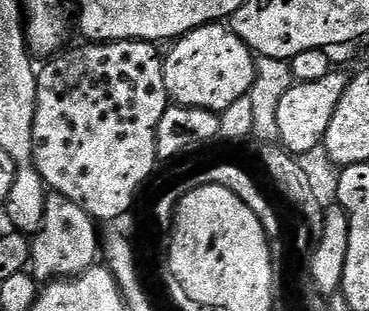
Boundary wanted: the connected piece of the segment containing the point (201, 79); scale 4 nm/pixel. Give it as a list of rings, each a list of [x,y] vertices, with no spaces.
[[[215,22],[194,28],[178,37],[169,48],[162,69],[167,97],[174,104],[220,114],[228,110],[236,98],[247,95],[253,86],[255,55],[225,23]]]

